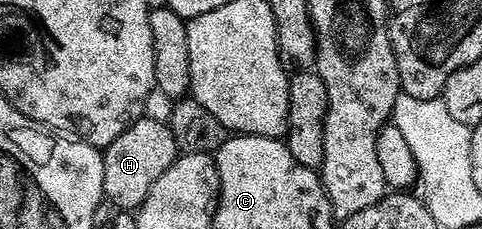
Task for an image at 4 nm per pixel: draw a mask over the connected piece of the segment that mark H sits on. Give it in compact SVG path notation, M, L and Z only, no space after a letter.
M141 117L134 121L110 145L103 148L104 164L102 165L102 185L104 199L112 202L116 209L136 209L150 193L154 181L170 169L176 159L178 148L174 133L167 122L160 119Z

